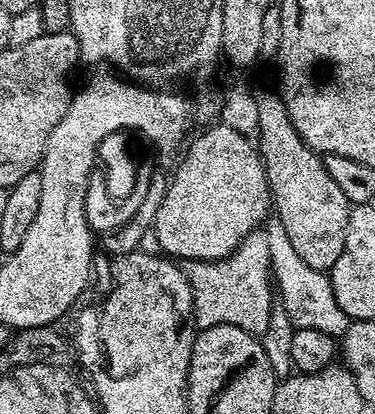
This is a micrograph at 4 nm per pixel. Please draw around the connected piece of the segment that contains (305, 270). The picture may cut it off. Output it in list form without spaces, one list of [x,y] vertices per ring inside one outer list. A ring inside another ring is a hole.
[[[270,214],[263,228],[268,236],[271,272],[279,302],[283,305],[292,325],[296,329],[324,331],[336,339],[343,336],[351,320],[337,304],[330,276],[326,272],[313,270],[300,258],[289,242],[278,215]]]

